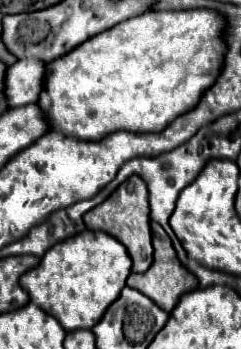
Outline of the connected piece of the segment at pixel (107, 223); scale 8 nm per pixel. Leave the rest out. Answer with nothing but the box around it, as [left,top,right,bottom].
[83,175,153,273]

